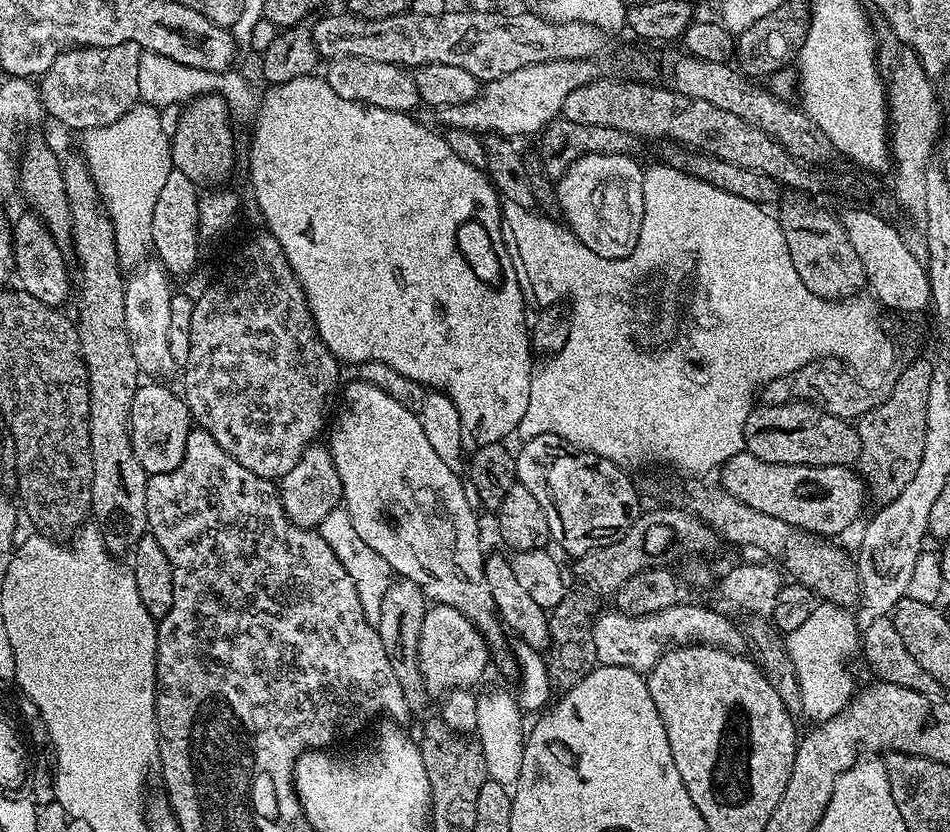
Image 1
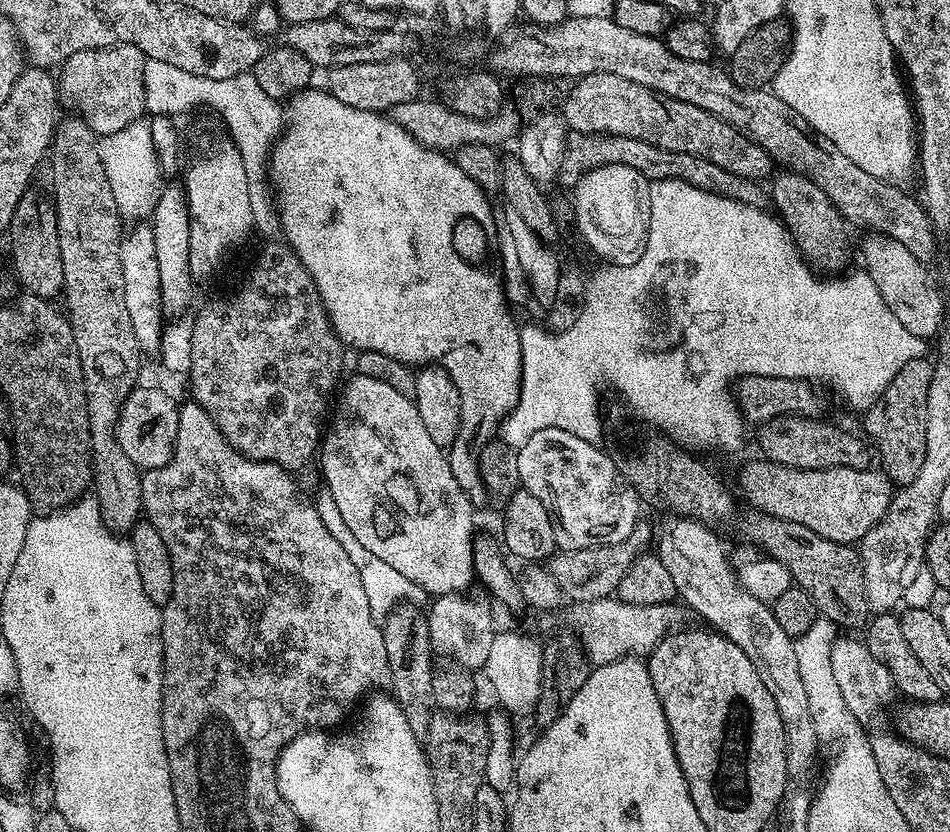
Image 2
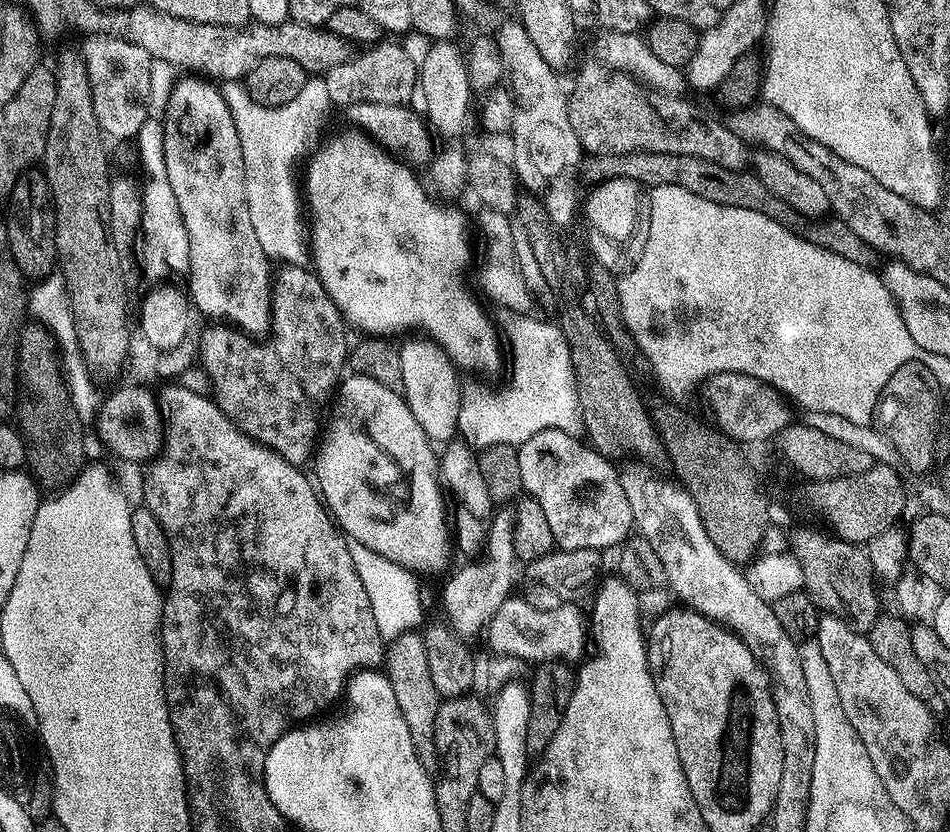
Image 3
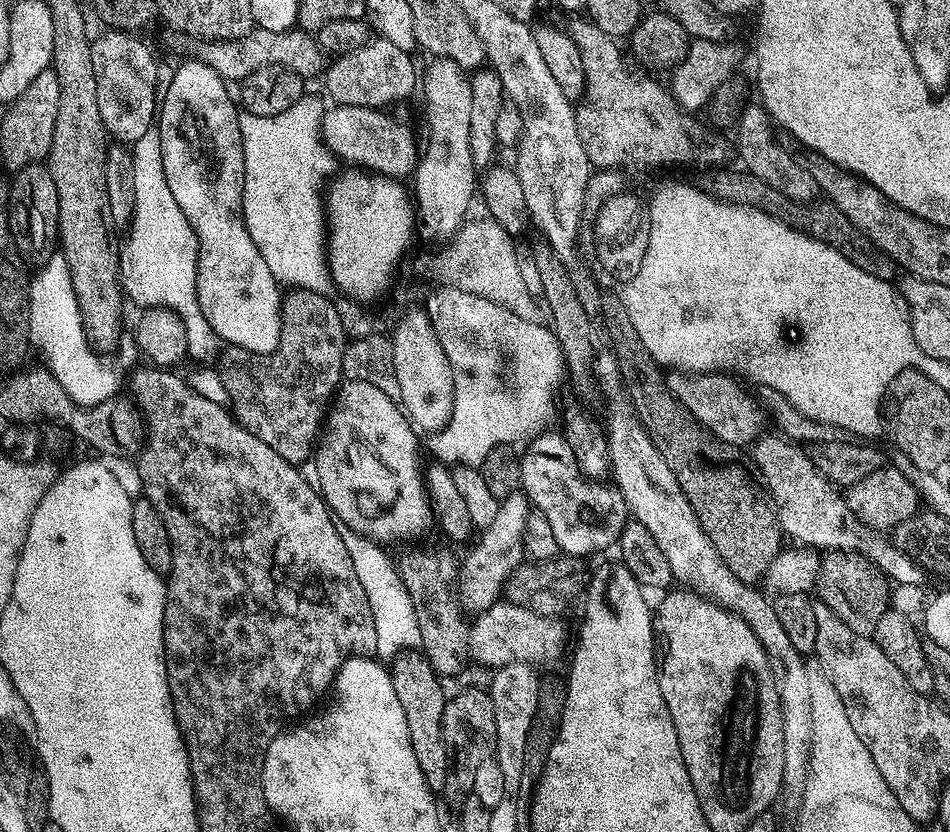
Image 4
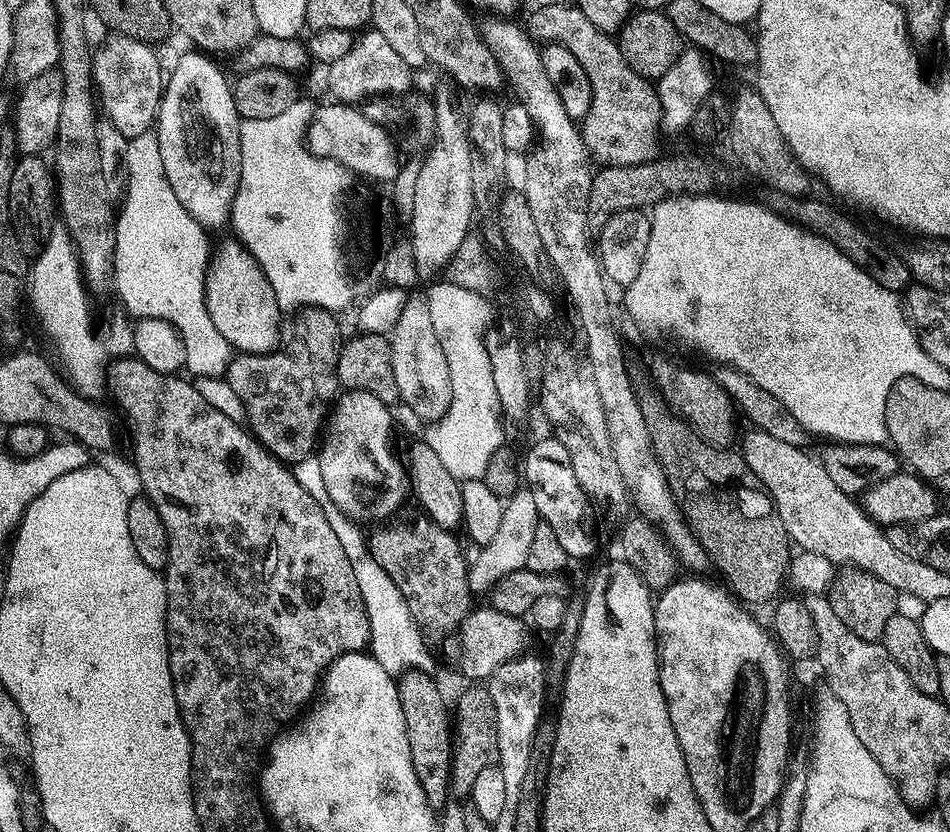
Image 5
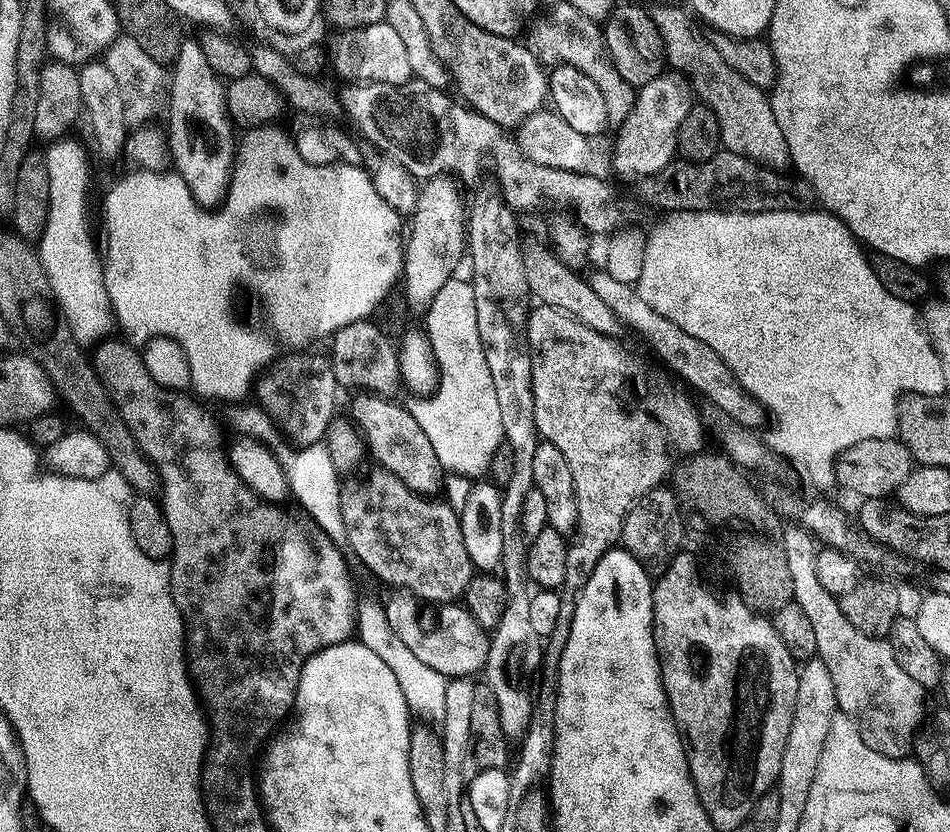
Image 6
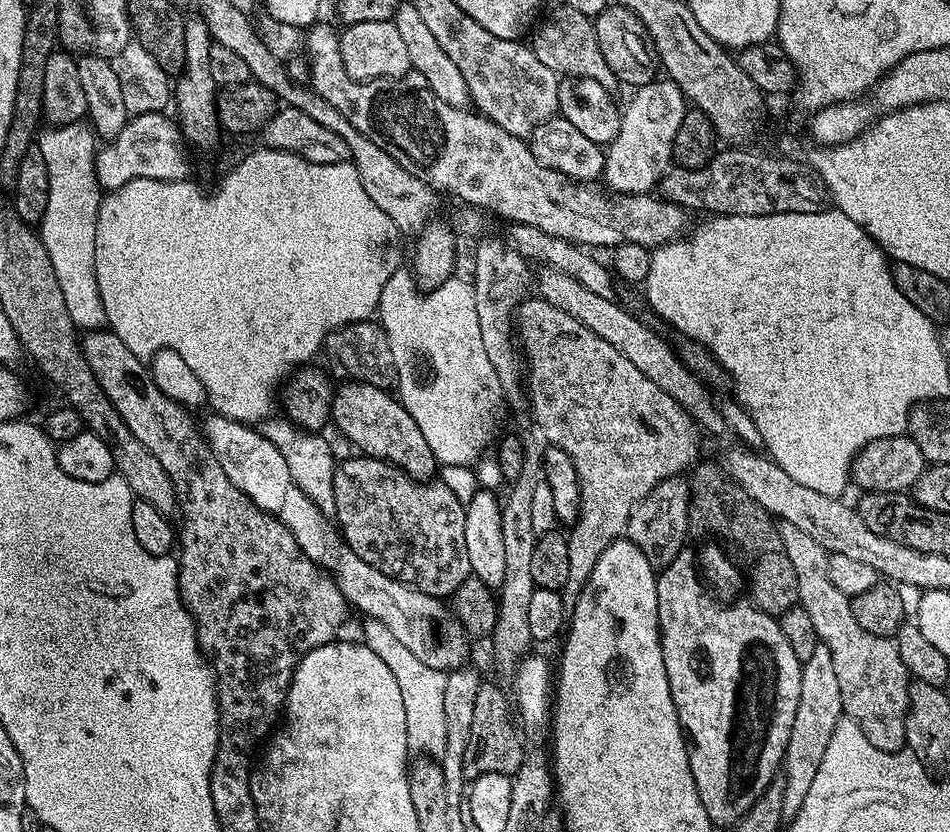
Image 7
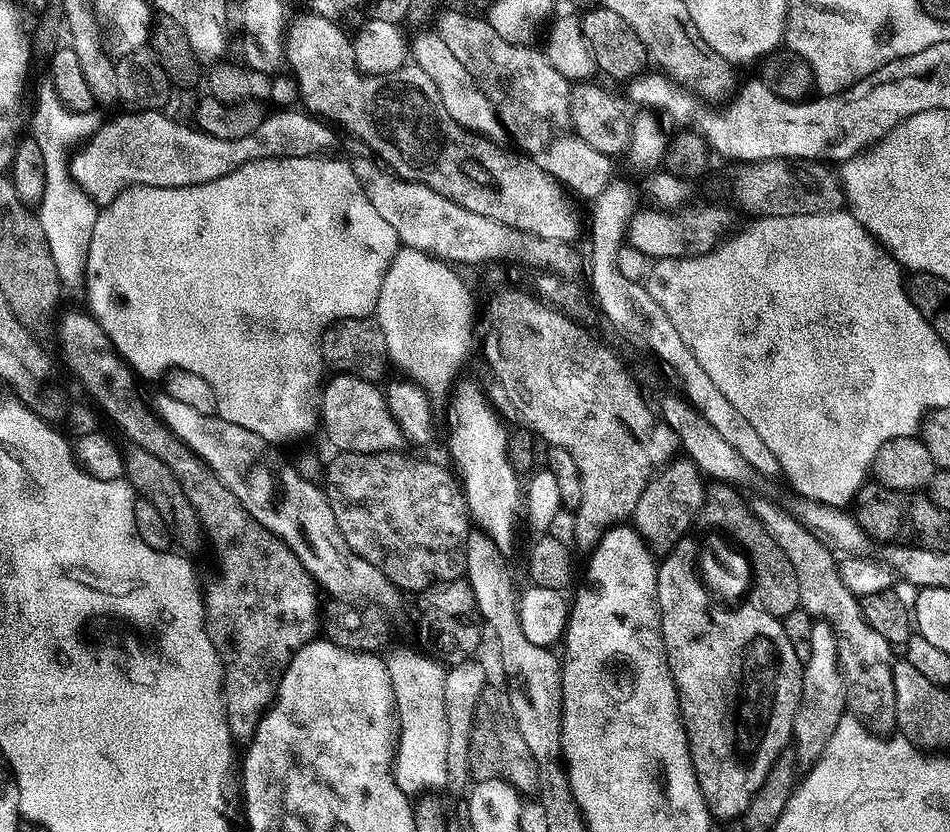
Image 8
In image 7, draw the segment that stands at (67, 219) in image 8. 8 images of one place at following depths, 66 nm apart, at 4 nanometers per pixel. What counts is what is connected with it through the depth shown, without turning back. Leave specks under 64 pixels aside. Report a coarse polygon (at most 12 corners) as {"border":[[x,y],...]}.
{"border":[[48,126],[50,178],[38,225],[66,310],[103,329],[96,281],[98,137]]}

